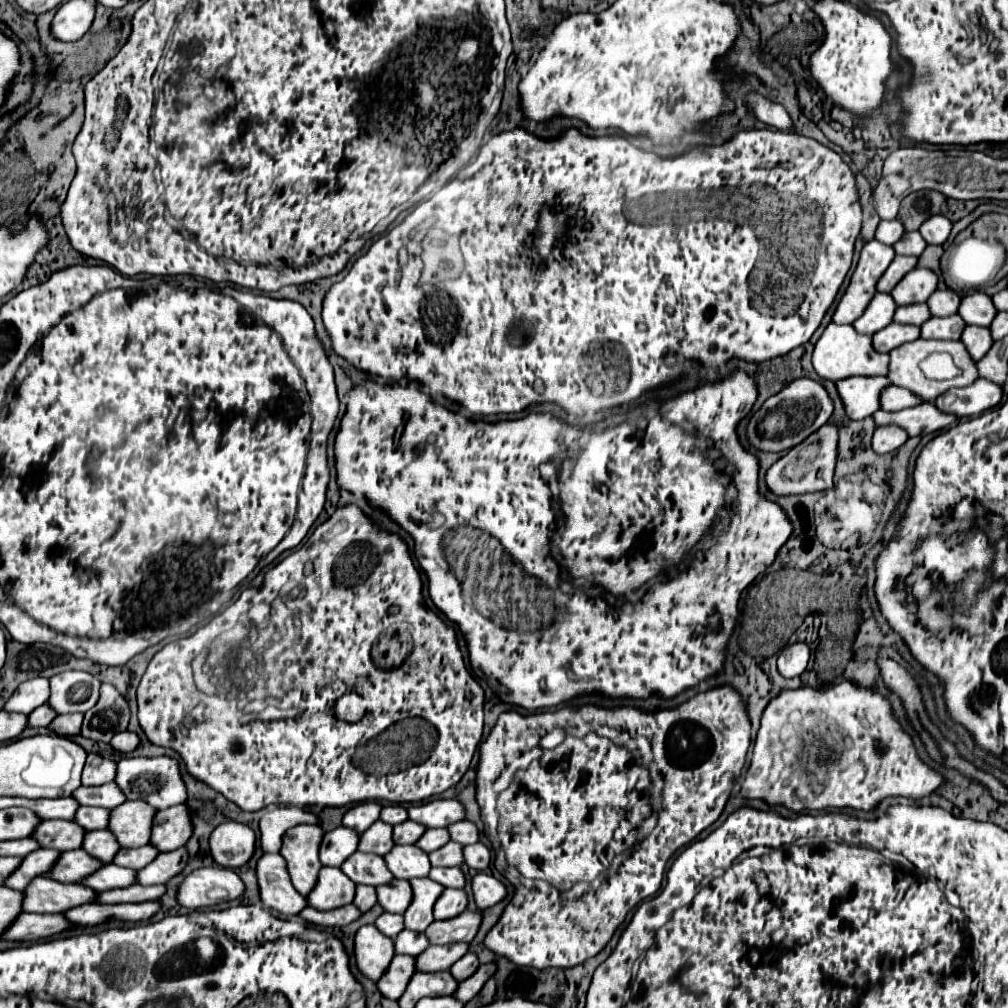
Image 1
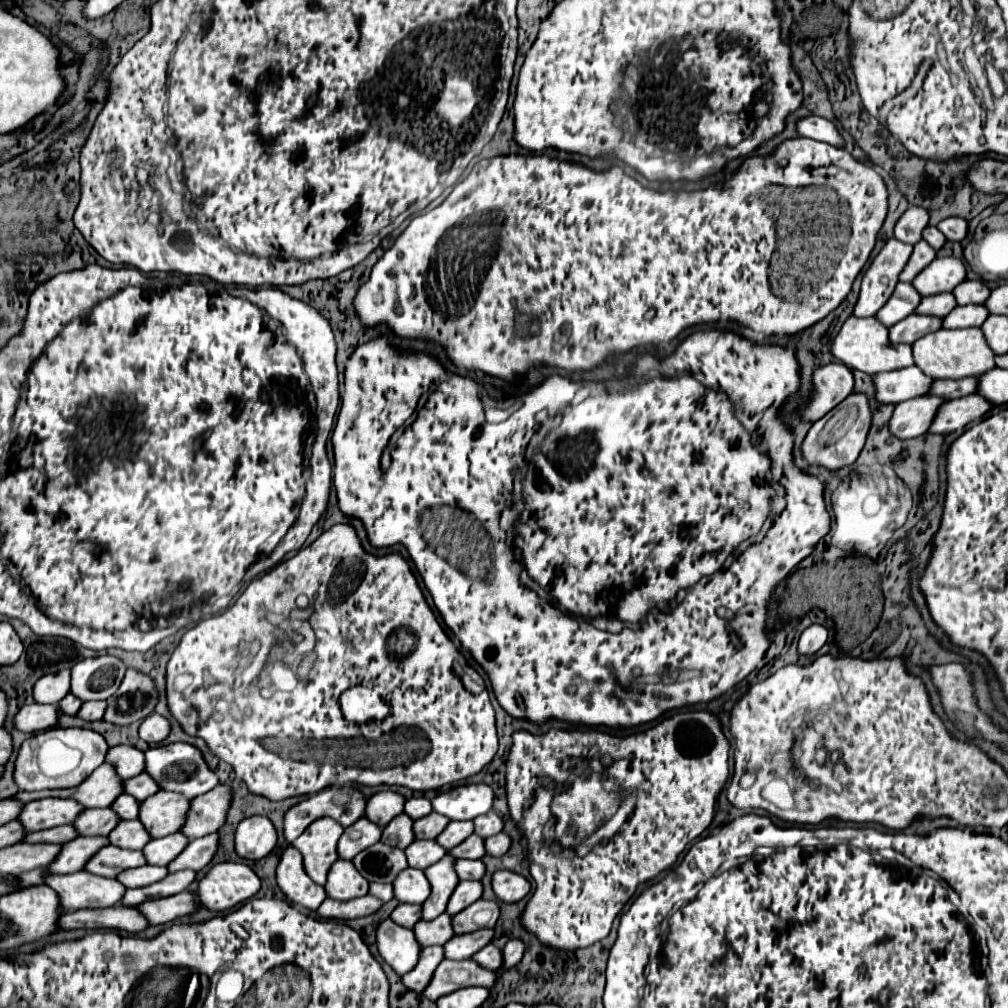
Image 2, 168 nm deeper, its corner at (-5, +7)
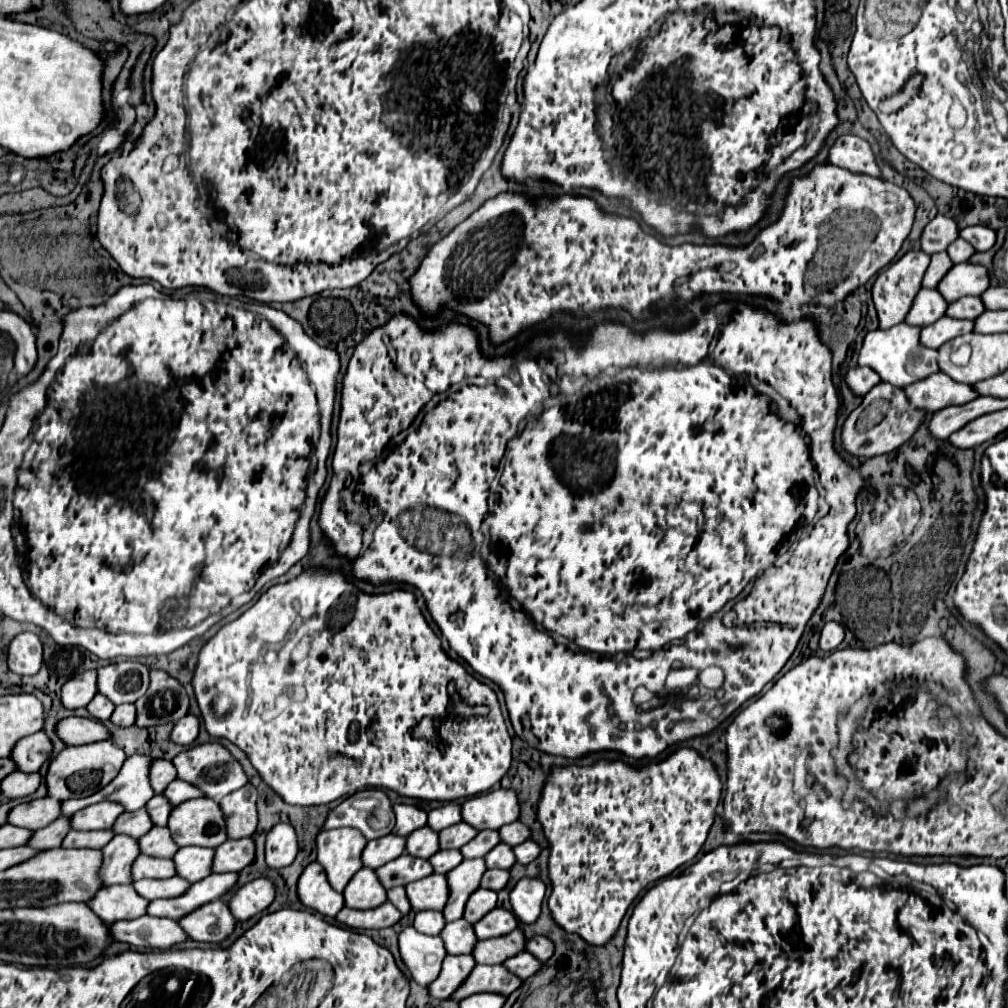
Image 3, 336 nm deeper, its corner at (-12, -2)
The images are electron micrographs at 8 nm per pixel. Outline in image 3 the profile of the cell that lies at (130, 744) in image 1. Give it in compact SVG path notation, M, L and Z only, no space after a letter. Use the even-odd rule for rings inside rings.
M186 715L186 717L182 717L176 725L174 725L174 729L170 731L172 733L172 743L180 743L180 745L190 745L194 739L196 739L196 735L198 735L198 719L194 717L194 715Z

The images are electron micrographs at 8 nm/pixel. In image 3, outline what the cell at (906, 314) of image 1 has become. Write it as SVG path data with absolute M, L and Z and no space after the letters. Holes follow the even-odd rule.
M964 297L948 305L946 315L952 319L976 319L984 311L984 305L980 303L978 297Z

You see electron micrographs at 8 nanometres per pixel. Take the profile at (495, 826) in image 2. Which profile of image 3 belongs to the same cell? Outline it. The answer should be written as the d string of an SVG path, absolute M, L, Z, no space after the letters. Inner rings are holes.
M514 821L514 823L500 827L498 833L500 833L500 841L506 843L506 845L520 845L522 841L526 841L530 837L528 827L522 825L520 821Z

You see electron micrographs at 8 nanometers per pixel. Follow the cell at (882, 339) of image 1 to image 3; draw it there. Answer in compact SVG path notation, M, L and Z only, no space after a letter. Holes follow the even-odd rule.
M940 317L936 323L922 327L920 331L920 345L930 347L930 349L938 349L942 343L970 333L972 331L972 321L958 321L958 319L950 319L950 317Z

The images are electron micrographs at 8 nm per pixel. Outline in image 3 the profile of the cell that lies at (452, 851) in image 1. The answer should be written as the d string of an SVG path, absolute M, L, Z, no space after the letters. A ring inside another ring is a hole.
M498 843L492 851L488 851L488 855L484 855L484 861L488 869L510 869L516 863L516 857L512 855L510 845Z

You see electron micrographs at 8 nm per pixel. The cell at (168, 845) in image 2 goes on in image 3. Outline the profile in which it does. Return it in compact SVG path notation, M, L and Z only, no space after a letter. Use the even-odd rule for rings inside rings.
M180 847L176 855L172 857L176 875L194 883L210 875L210 863L212 863L214 849L208 847Z

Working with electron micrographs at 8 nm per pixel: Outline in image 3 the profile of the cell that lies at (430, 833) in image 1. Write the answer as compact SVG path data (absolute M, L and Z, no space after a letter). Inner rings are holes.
M484 829L484 831L478 831L478 835L466 843L464 847L460 847L460 853L464 855L464 859L474 859L474 857L484 857L496 843L498 843L498 831L490 831L490 829Z

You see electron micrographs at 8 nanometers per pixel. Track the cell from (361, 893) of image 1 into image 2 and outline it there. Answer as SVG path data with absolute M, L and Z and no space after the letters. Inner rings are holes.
M373 882L369 886L369 894L377 896L383 902L389 902L393 898L393 886L391 884L377 884L377 882Z

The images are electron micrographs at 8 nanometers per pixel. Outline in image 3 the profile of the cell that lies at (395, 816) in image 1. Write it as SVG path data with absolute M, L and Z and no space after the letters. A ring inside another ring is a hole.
M446 803L442 807L436 807L428 813L428 827L432 831L442 831L444 827L450 827L454 823L460 823L460 805Z

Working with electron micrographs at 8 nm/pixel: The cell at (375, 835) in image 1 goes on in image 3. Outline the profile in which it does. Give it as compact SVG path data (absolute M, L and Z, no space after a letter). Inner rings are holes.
M420 827L406 837L406 853L428 859L438 851L438 833L430 827Z

